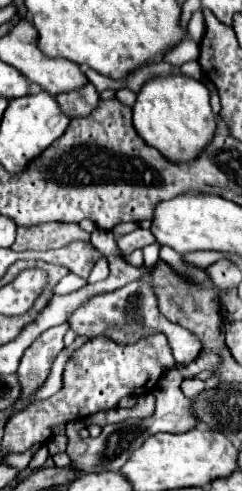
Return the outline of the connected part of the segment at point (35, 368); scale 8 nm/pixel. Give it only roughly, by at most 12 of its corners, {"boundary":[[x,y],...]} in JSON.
{"boundary":[[66,322],[46,330],[18,366],[22,396],[32,398],[46,382],[64,348]]}

